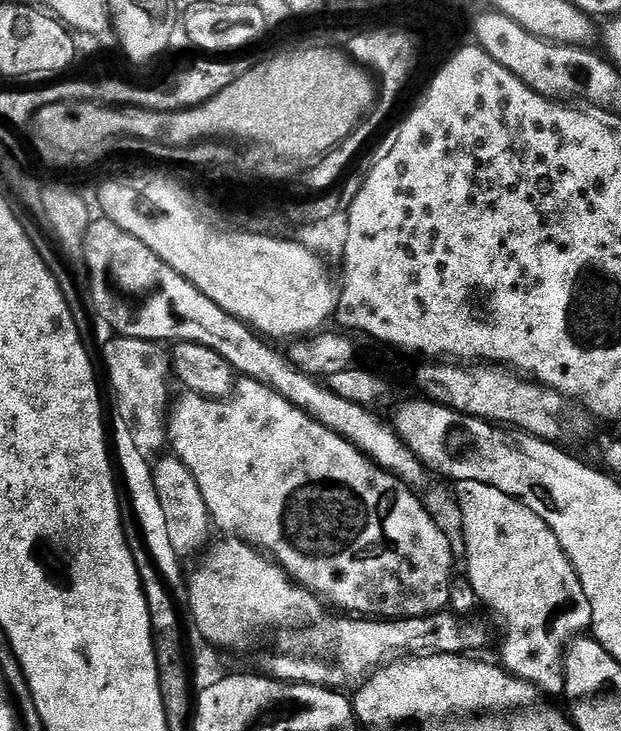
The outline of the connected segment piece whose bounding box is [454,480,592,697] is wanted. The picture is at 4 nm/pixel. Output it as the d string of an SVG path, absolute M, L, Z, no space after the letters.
M462 480L455 485L454 497L458 506L461 508L462 537L464 536L464 560L468 563L468 584L472 587L473 594L476 595L490 611L497 612L497 614L500 615L501 622L504 623L503 667L507 668L513 676L519 677L520 680L527 680L528 683L536 685L541 693L549 692L550 695L559 697L564 690L564 657L566 655L566 649L573 640L583 637L592 627L590 602L586 598L586 590L582 590L582 582L578 578L578 574L574 570L570 558L562 550L562 546L558 542L554 530L550 530L550 526L546 526L546 522L542 522L542 518L538 518L538 514L534 514L534 510L527 508L521 500L515 500L512 496L502 494L502 490L498 490L494 486L483 484L482 482Z

